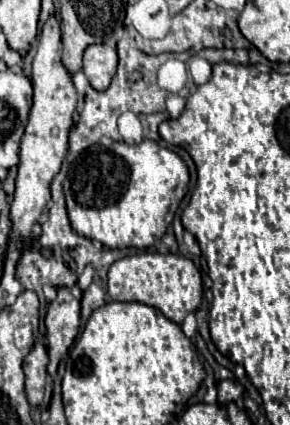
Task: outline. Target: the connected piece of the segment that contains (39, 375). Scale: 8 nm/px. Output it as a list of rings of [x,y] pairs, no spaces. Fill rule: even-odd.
[[[36,343],[28,357],[24,359],[24,375],[26,375],[26,395],[32,407],[42,405],[44,387],[46,387],[46,367],[48,367],[48,353],[46,347]]]

